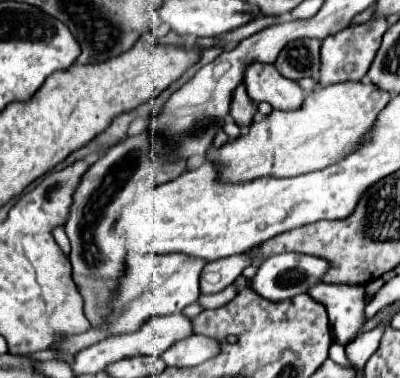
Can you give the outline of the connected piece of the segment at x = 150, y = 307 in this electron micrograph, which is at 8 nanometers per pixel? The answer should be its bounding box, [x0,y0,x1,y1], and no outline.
[55,252,207,354]

